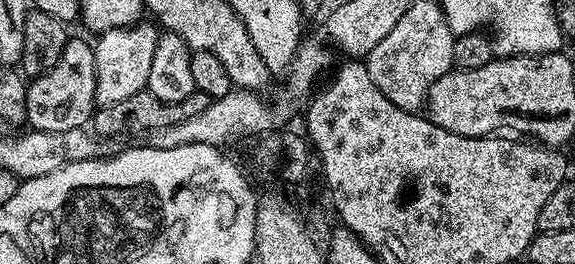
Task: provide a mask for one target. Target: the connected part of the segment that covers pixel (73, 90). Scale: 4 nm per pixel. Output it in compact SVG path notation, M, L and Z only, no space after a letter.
M71 36L55 65L27 84L25 124L31 130L61 133L89 126L96 108L95 95L94 46L89 40L86 42L82 37Z

